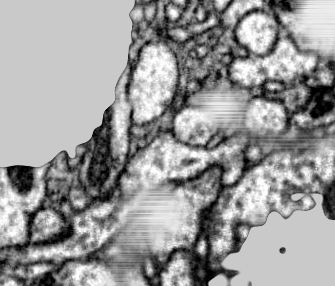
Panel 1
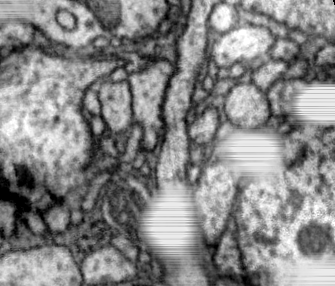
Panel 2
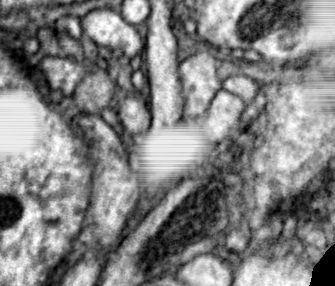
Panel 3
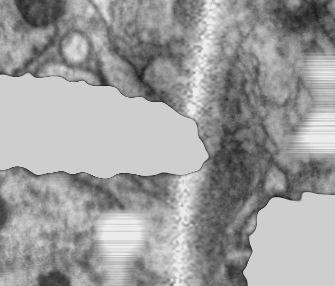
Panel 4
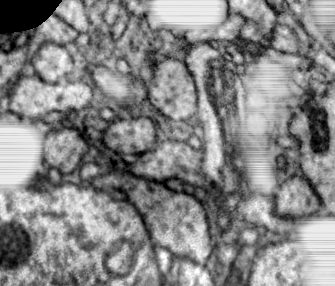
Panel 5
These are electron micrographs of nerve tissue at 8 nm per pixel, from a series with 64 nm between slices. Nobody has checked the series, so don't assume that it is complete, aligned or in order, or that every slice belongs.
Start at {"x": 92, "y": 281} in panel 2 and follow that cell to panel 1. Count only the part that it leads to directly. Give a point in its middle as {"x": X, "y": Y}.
{"x": 46, "y": 224}

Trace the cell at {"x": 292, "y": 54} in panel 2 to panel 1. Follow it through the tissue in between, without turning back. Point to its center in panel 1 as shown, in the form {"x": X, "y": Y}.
{"x": 323, "y": 78}

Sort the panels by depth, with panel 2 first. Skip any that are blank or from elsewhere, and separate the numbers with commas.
2, 3, 4, 5, 1

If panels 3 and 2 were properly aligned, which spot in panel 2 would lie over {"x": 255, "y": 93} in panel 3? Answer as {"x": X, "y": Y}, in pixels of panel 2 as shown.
{"x": 89, "y": 78}

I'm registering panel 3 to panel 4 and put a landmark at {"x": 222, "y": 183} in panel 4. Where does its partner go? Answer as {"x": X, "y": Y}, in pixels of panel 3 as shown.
{"x": 192, "y": 214}

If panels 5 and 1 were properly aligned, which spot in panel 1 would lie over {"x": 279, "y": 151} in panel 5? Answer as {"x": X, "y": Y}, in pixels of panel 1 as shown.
{"x": 61, "y": 181}

